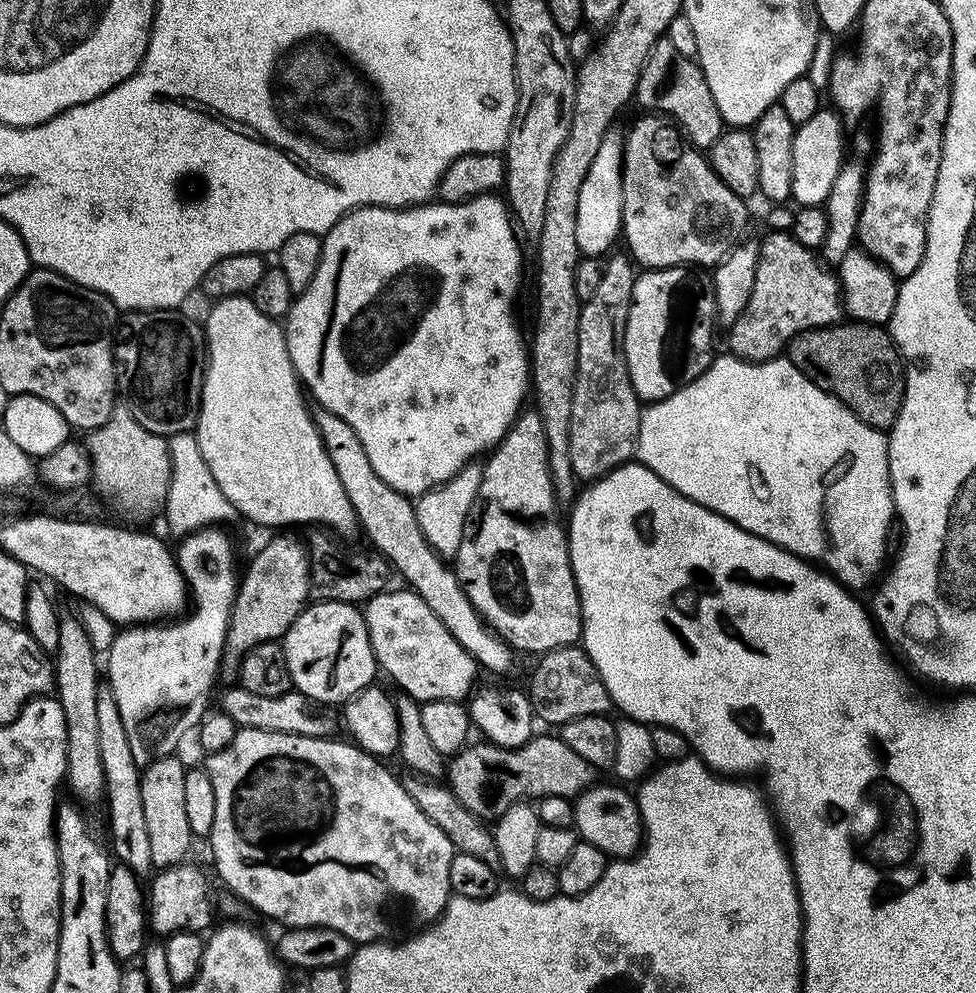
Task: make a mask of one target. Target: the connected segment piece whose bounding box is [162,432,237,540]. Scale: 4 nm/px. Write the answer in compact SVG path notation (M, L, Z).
M180 432L169 439L171 450L171 482L162 509L169 532L176 540L184 539L201 528L220 526L237 515L237 510L222 493L221 487L210 473L193 433Z

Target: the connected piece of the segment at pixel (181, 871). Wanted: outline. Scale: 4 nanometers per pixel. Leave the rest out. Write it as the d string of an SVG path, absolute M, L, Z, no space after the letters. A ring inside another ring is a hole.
M192 862L163 868L157 871L153 878L152 886L150 884L148 888L146 910L149 929L151 933L153 930L158 935L155 937L167 938L185 931L202 934L213 927L216 904L214 900L212 902L208 878L198 867L192 865Z

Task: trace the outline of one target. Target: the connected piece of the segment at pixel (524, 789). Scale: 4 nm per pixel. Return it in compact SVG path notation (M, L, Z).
M536 734L516 748L481 743L469 743L456 752L447 763L446 777L458 803L483 821L495 821L518 801L538 800L550 795L575 799L595 781L595 768L578 756L559 735Z

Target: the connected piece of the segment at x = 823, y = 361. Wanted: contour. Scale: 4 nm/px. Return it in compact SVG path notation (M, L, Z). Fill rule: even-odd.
M846 320L830 327L800 331L788 343L786 358L871 428L884 432L896 421L904 398L905 366L891 333L881 325Z

